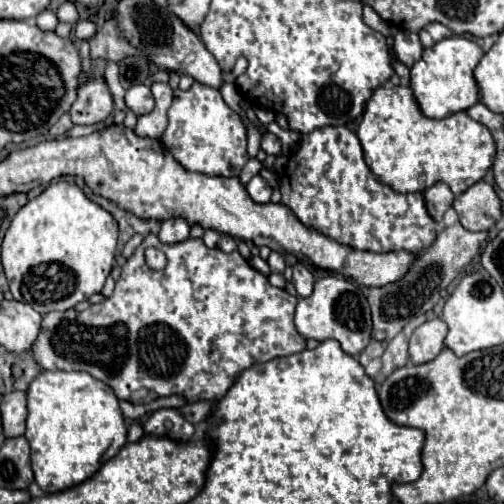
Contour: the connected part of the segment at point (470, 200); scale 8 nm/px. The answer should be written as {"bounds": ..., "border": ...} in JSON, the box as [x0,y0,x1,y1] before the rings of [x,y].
{"bounds":[453,180,501,232],"border":[[[483,180],[457,196],[453,208],[459,214],[459,222],[471,232],[491,230],[501,218],[501,200],[493,186]]]}

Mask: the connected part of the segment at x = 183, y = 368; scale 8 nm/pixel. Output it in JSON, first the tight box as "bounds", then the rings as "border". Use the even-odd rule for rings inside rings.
{"bounds":[33,234,305,404],"border":[[[149,234],[143,244],[135,250],[135,254],[127,260],[127,264],[123,266],[123,274],[117,280],[115,292],[111,298],[107,298],[101,304],[91,304],[87,310],[77,312],[77,310],[65,310],[65,312],[49,312],[43,316],[43,324],[41,324],[41,334],[33,344],[33,356],[35,360],[41,364],[41,368],[45,370],[81,370],[91,374],[93,378],[105,382],[107,386],[113,388],[113,392],[117,394],[119,400],[131,400],[133,404],[147,404],[155,398],[161,396],[171,396],[171,394],[183,394],[187,398],[187,402],[199,402],[199,400],[217,400],[221,396],[225,396],[225,392],[233,386],[233,382],[237,380],[237,376],[257,364],[257,362],[265,362],[265,360],[273,360],[277,356],[289,356],[295,352],[305,350],[305,338],[295,330],[293,324],[293,314],[295,314],[295,306],[297,306],[297,298],[287,294],[281,288],[275,288],[269,284],[267,276],[263,276],[259,270],[255,270],[237,250],[235,252],[221,252],[219,248],[207,248],[205,242],[201,238],[187,238],[181,244],[161,244],[161,240],[155,234]],[[149,246],[159,248],[161,252],[165,252],[167,256],[167,266],[163,270],[151,270],[145,262],[145,250]]]}

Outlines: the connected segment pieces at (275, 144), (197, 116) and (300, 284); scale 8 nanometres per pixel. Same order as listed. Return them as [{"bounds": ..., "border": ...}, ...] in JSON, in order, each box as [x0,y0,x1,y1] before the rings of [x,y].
[{"bounds":[261,132,281,154],"border":[[[267,132],[263,138],[261,138],[261,148],[267,152],[267,154],[279,154],[281,152],[281,140],[275,136],[275,134],[271,134],[271,132]]]},{"bounds":[159,84,249,176],"border":[[[193,84],[191,90],[175,90],[173,104],[167,112],[169,126],[159,142],[175,156],[175,160],[191,172],[203,172],[211,176],[239,176],[241,168],[249,160],[245,126],[221,98],[221,94],[209,86]]]},{"bounds":[293,262,315,298],"border":[[[297,262],[297,264],[293,266],[293,286],[295,286],[297,294],[299,294],[301,298],[309,296],[309,294],[313,292],[313,284],[315,284],[315,278],[313,278],[313,274],[309,272],[309,268],[307,268],[305,264]]]}]

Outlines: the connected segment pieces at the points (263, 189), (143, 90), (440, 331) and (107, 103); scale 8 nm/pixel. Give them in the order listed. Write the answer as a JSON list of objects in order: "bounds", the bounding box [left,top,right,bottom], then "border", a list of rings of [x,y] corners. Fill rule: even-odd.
[{"bounds":[247,176,271,204],"border":[[[261,176],[251,178],[251,182],[247,184],[247,192],[259,204],[265,204],[265,202],[271,200],[271,186]]]},{"bounds":[125,84,155,116],"border":[[[137,84],[137,86],[131,86],[125,94],[125,102],[127,106],[137,114],[137,116],[143,116],[143,114],[149,114],[155,106],[155,100],[153,100],[153,94],[151,94],[151,88],[149,86],[143,86],[143,84]]]},{"bounds":[409,318,447,364],"border":[[[433,318],[421,324],[409,340],[411,362],[425,364],[433,360],[443,350],[445,336],[447,336],[447,324],[441,318]]]},{"bounds":[69,78,113,124],"border":[[[85,78],[77,86],[77,100],[69,116],[73,124],[97,124],[113,112],[113,96],[105,78]]]}]

